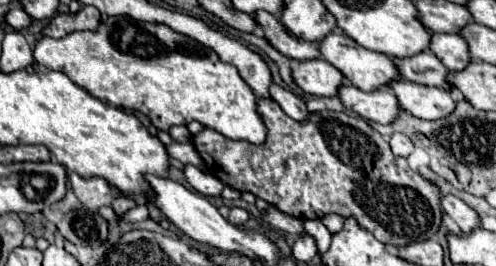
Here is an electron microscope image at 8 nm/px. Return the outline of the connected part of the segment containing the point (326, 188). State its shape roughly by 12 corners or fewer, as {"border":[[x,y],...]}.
{"border":[[363,118],[291,120],[263,144],[203,128],[207,170],[293,218],[435,238],[439,188]]}

